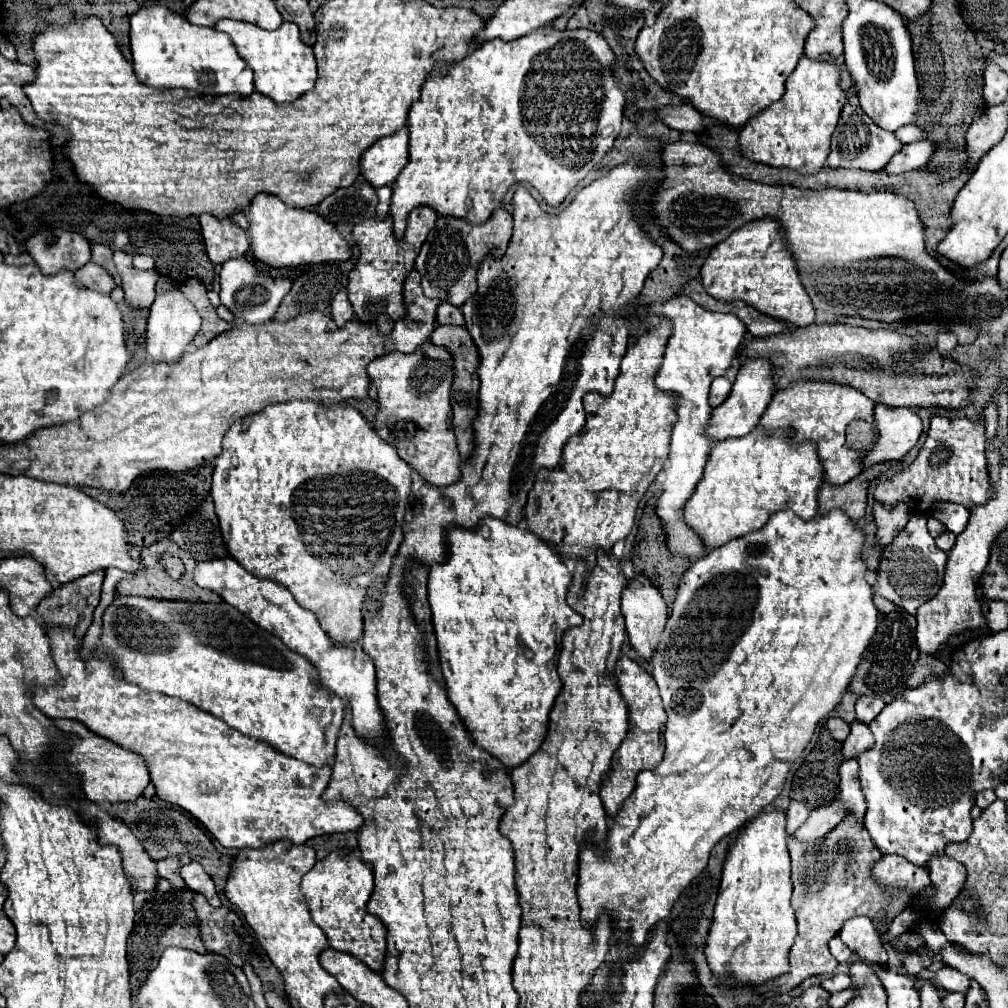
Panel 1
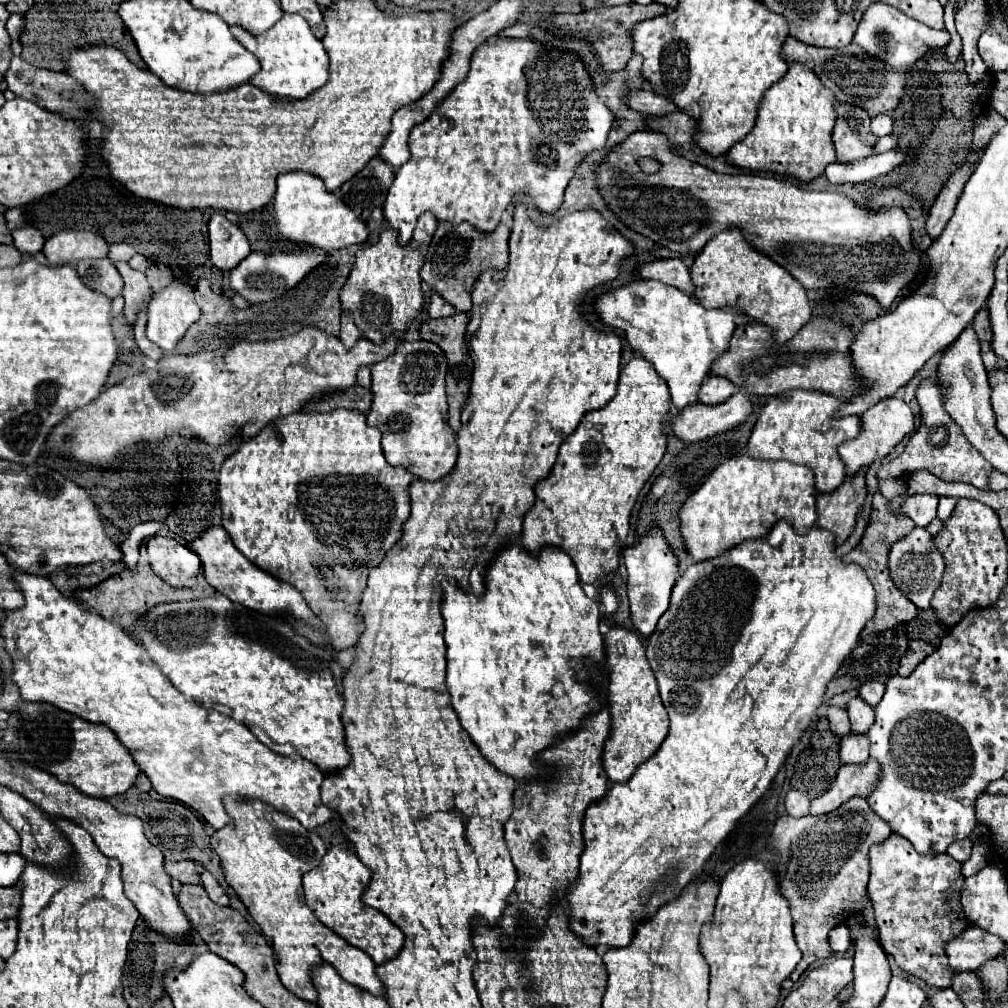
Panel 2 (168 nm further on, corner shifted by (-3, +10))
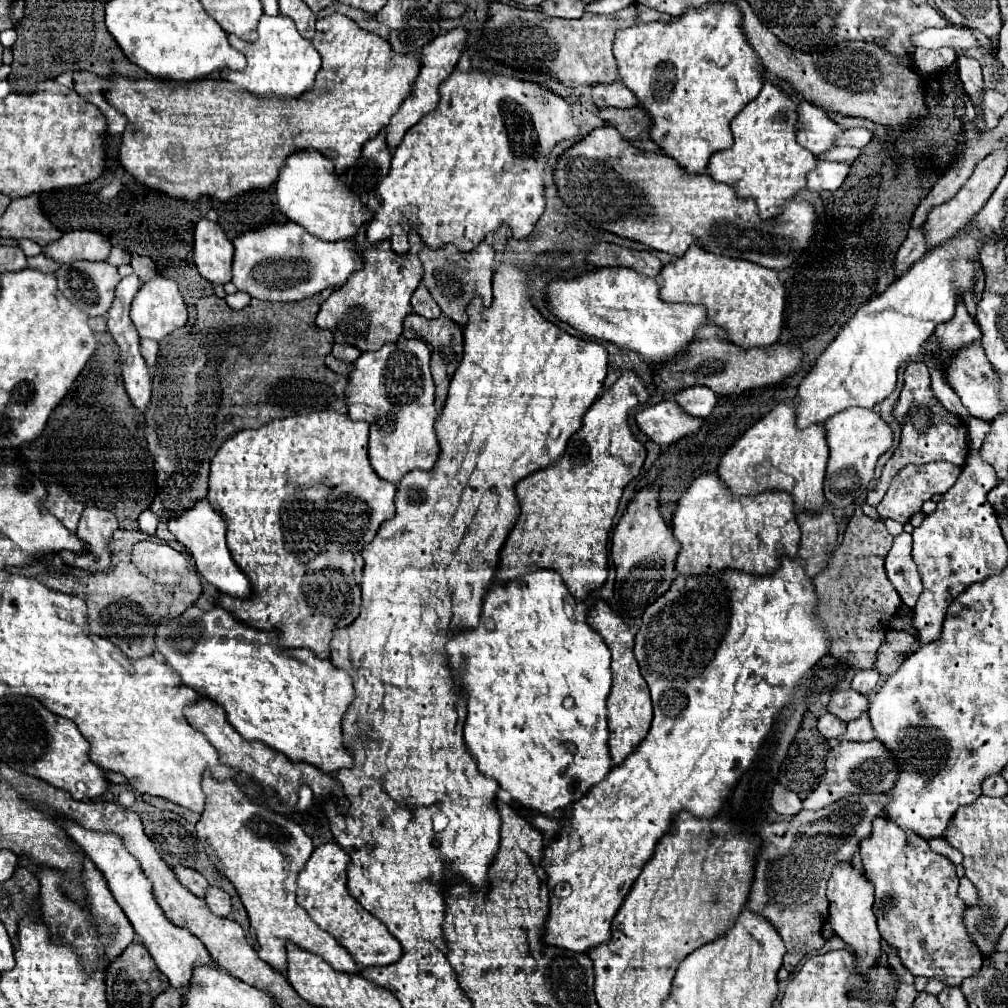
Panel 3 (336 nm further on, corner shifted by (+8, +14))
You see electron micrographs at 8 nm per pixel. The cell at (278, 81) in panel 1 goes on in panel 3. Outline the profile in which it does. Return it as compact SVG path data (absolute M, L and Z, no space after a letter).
M264 14L258 22L258 40L256 42L244 42L238 36L230 34L228 42L240 50L248 66L246 70L232 71L228 68L221 70L221 78L236 84L238 88L246 90L248 94L254 94L256 98L296 98L308 92L314 86L316 74L320 70L320 54L312 46L310 40L302 38L298 34L298 28L294 26L292 18L284 18L282 14L268 16Z

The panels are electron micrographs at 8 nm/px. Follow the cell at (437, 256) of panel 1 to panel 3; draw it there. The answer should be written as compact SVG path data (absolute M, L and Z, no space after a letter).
M482 240L472 252L462 252L454 244L446 244L440 248L430 248L424 244L420 250L420 262L424 266L424 278L422 284L428 288L432 298L438 302L442 312L452 318L456 324L464 326L468 316L466 316L466 306L468 302L478 294L484 300L484 306L490 306L492 302L492 270L496 262L496 252L488 240Z

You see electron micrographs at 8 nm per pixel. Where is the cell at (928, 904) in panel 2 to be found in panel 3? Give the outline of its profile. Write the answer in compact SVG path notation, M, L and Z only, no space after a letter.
M874 818L874 830L870 838L860 842L860 856L864 864L864 874L872 882L874 894L874 914L878 918L878 930L882 940L898 952L902 964L914 974L924 978L936 978L950 986L960 986L960 982L982 968L982 954L964 926L966 904L958 898L958 876L954 864L930 850L928 842L914 832L898 828L886 818Z

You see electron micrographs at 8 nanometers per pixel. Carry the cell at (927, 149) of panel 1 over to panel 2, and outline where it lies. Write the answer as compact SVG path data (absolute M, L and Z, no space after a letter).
M889 150L885 154L873 154L857 162L833 162L825 168L825 176L831 184L859 184L869 182L881 174L891 172L905 160L905 154Z

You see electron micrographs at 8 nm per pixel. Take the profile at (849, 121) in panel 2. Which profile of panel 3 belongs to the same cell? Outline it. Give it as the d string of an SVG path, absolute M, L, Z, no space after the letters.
M802 100L800 116L796 126L796 138L802 146L806 146L812 154L824 154L836 146L834 138L842 134L842 126L834 122L822 108Z

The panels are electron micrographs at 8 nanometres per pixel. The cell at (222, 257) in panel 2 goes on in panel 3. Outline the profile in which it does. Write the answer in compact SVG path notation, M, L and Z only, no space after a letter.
M202 218L194 232L194 264L198 272L214 284L226 284L232 278L232 256L234 246L224 230L216 222Z

